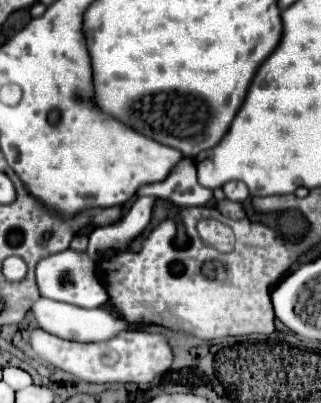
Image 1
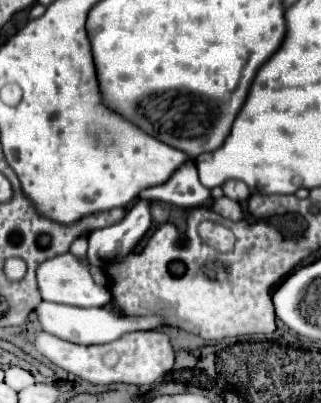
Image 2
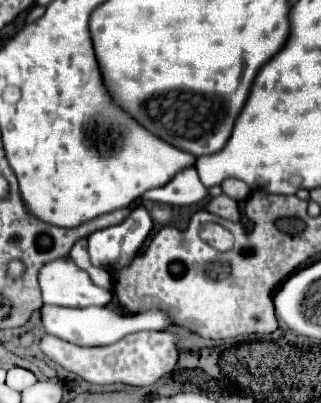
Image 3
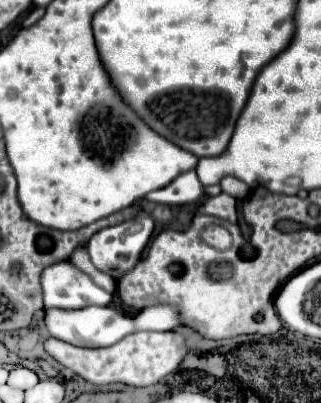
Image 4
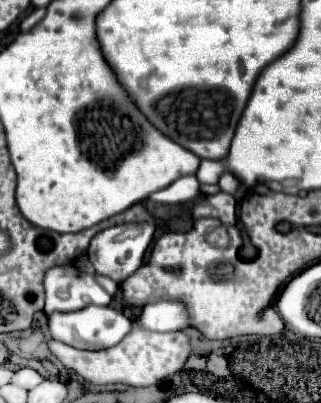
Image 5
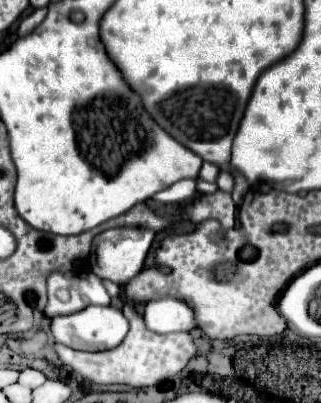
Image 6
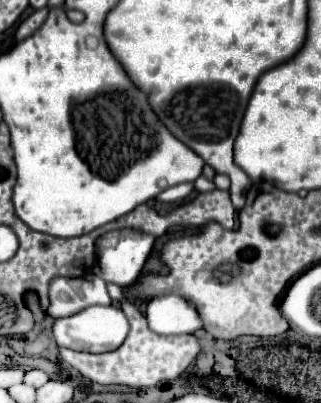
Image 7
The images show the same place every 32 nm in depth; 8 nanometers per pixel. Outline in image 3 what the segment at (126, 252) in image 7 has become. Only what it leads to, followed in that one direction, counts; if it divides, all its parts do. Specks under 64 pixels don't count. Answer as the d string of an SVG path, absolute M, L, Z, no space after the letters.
M138 204L124 222L114 228L98 230L88 238L88 254L92 264L106 270L126 266L136 256L150 230L152 218L146 206Z

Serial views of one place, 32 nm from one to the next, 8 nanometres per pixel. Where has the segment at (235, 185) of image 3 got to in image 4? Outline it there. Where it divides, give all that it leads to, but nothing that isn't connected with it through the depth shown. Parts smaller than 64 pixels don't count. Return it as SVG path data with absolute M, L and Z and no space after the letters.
M226 176L222 182L220 182L220 186L222 186L222 192L226 192L226 194L230 194L230 196L234 196L236 200L242 200L242 198L246 198L246 192L250 190L242 180L238 180L238 178L232 178L232 176Z

